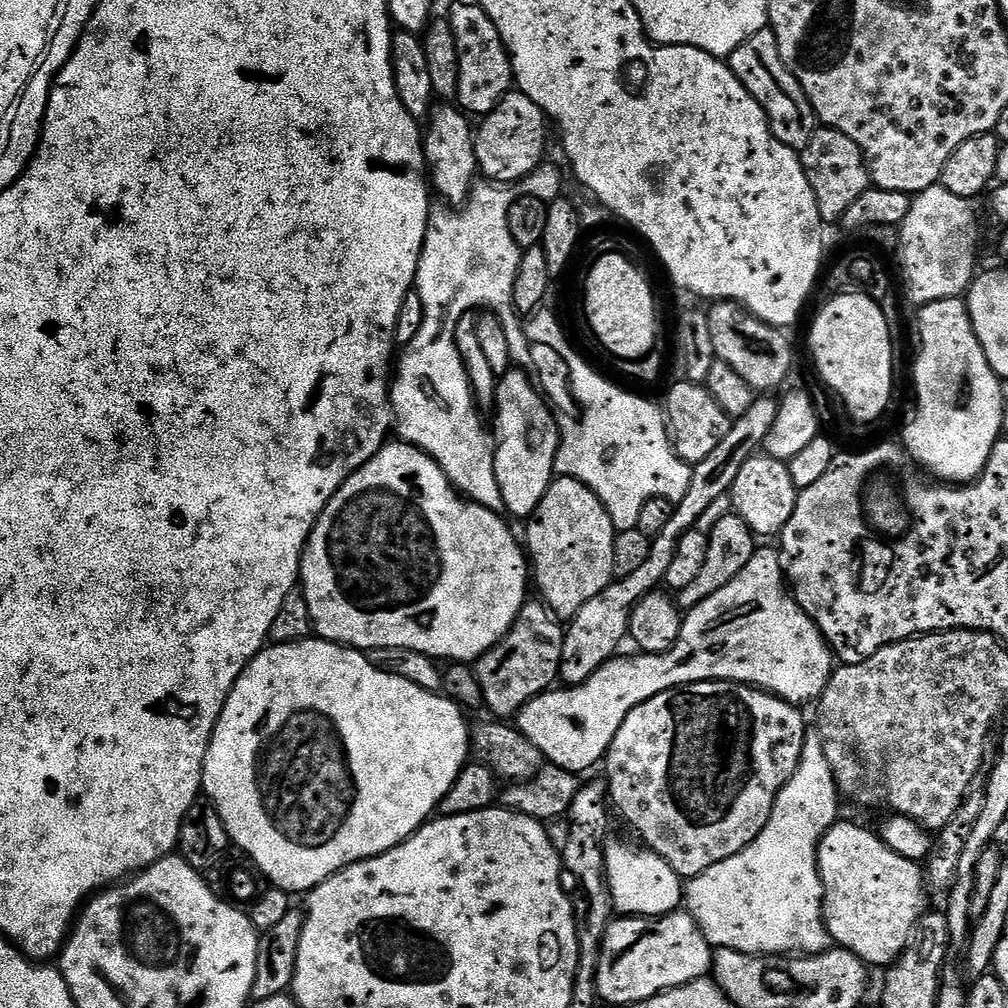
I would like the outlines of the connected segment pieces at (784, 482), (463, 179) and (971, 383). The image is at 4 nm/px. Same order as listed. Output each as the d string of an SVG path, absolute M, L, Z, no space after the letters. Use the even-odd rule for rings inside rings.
M757 454L748 459L738 478L734 478L730 501L736 507L733 508L735 515L742 517L753 534L760 538L776 538L786 522L790 522L790 514L794 514L797 495L798 489L794 486L794 478L790 478L787 463L767 454Z
M444 102L433 107L430 123L427 125L429 128L423 133L424 163L428 166L431 187L435 195L437 192L444 199L441 201L448 206L467 204L478 180L474 124L471 122L473 123L459 107Z
M963 299L939 300L933 304L923 305L920 312L920 353L916 356L916 417L912 420L912 425L904 432L903 447L909 456L916 461L917 465L929 477L940 482L947 482L953 486L963 486L975 481L988 465L990 454L994 450L997 440L1001 439L1004 428L1004 388L1001 377L996 375L996 371L990 366L990 362L984 353L984 347L978 342L976 331L972 325L972 315L968 313L968 305Z

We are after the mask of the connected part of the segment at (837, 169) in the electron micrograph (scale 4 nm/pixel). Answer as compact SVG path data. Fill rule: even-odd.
M820 126L814 138L810 138L810 146L802 149L802 159L804 173L816 195L821 221L828 226L840 222L847 208L870 187L868 165L864 163L862 150L858 150L858 142L850 142L850 138L838 130Z

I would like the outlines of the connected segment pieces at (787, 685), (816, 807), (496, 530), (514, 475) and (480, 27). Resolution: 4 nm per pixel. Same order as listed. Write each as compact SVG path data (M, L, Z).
M757 547L738 578L726 582L726 586L722 586L718 594L710 594L706 602L687 609L680 640L669 652L663 652L661 656L617 654L605 662L585 684L556 686L534 697L523 710L516 713L515 727L526 734L526 738L530 738L538 750L542 750L547 763L557 764L567 772L585 774L599 760L601 763L607 757L614 742L614 734L618 734L630 710L672 688L683 688L685 684L697 684L703 680L732 680L735 684L763 688L773 696L781 696L788 704L805 706L811 700L812 703L819 701L834 671L834 653L816 623L800 609L792 595L786 595L784 561L781 553L775 547L772 548Z
M812 726L804 733L802 758L798 770L782 786L774 802L774 810L758 838L750 842L734 858L702 870L702 874L691 877L684 884L683 903L686 910L696 919L708 943L713 949L729 948L751 956L761 954L815 954L827 952L834 941L824 925L824 887L818 866L820 843L829 828L837 823L842 797L836 779L826 759L819 727Z
M403 442L385 443L383 448L370 458L330 498L322 514L316 519L316 525L304 545L304 555L300 557L299 587L310 606L310 618L315 635L322 640L331 640L333 644L342 644L357 650L369 648L409 648L435 658L440 662L475 662L483 652L489 652L504 635L512 629L512 623L518 618L522 606L529 599L530 560L525 549L516 541L516 536L504 525L505 517L498 512L491 512L480 504L465 498L456 491L446 474L428 456L412 444Z
M516 371L503 373L496 385L494 436L498 443L494 474L498 478L498 488L502 490L504 512L509 517L531 518L556 476L560 428L556 425L553 409L534 383L533 377Z
M479 3L456 4L446 19L458 42L458 94L455 103L465 113L483 118L498 106L498 102L502 102L504 95L513 91L512 60L508 48L502 42L502 34L498 34L498 26L490 22L490 14L486 14Z

